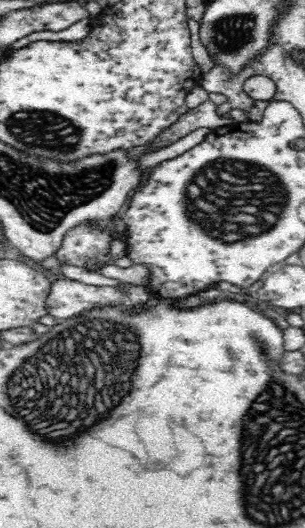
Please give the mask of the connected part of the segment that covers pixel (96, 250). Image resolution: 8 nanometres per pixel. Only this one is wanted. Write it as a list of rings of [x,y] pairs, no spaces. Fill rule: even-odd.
[[[94,220],[94,223],[98,226],[83,222],[71,228],[63,236],[62,246],[54,256],[62,263],[91,271],[106,265],[115,233],[112,233],[112,224],[107,220]]]

